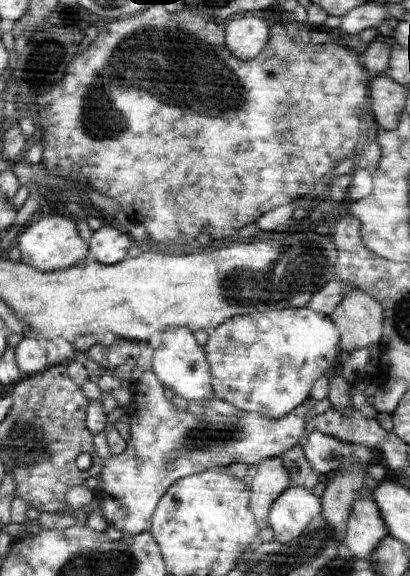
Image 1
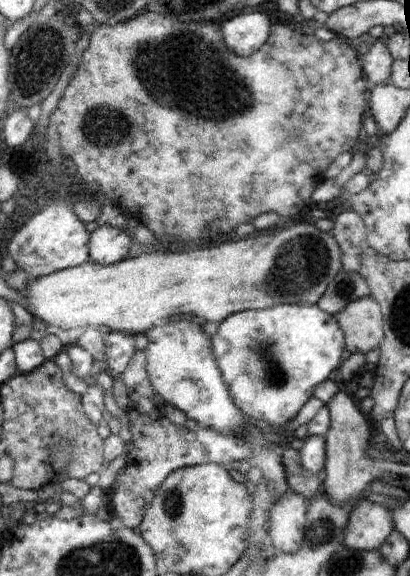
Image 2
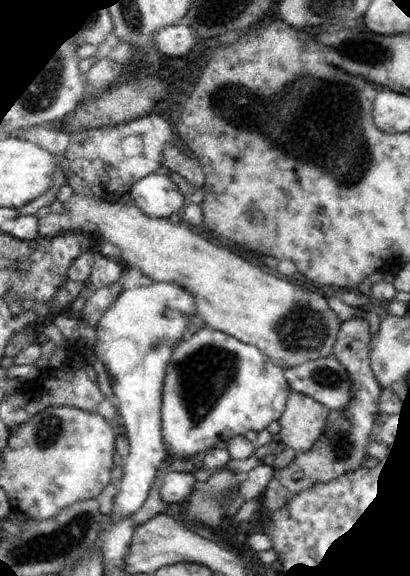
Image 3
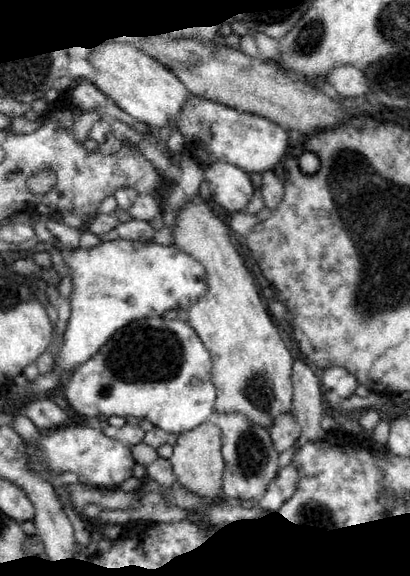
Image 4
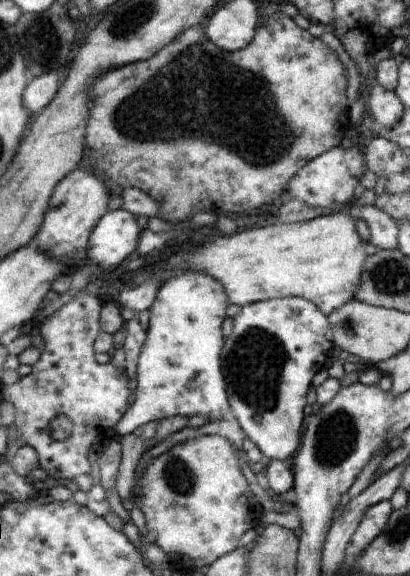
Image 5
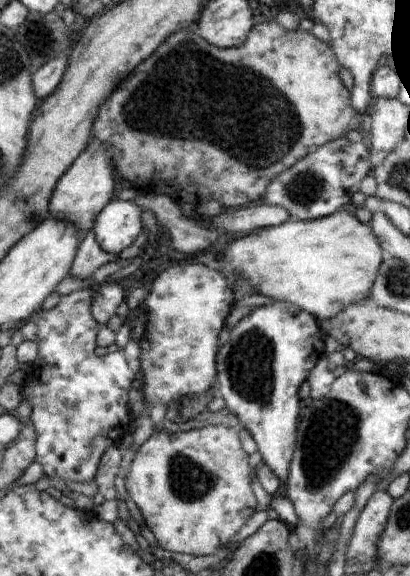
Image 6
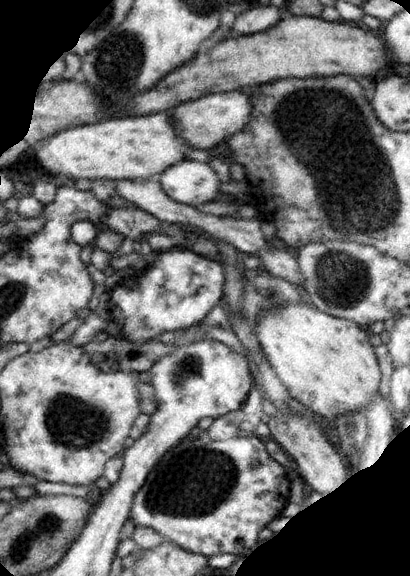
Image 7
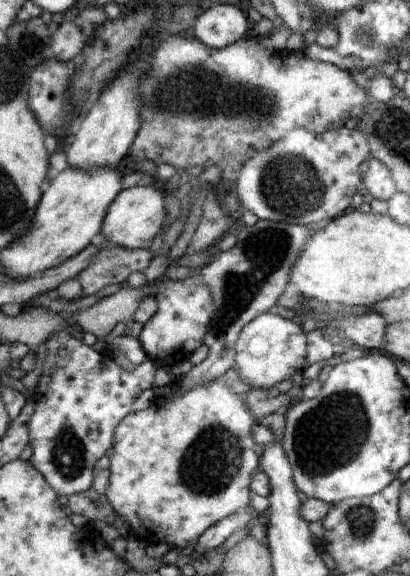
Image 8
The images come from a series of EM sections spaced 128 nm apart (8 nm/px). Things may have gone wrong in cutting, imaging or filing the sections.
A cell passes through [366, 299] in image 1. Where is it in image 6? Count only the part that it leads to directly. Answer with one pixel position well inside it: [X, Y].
[381, 335]

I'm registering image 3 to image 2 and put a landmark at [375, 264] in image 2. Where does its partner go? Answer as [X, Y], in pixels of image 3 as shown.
[353, 376]

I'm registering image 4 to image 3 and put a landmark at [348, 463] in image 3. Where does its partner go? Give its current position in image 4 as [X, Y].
[207, 514]

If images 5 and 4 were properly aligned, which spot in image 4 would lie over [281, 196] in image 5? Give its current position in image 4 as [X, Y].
[311, 342]

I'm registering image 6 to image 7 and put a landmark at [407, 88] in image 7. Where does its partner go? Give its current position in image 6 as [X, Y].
[217, 4]

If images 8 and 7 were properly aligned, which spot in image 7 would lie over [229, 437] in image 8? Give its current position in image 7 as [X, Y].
[121, 414]

